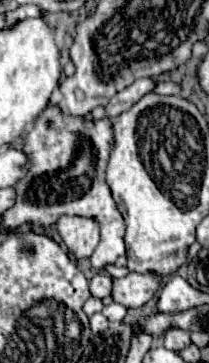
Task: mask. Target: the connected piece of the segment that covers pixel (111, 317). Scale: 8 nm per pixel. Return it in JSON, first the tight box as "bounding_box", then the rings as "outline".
{"bounding_box":[102,303,126,321],"outline":[[[112,303],[112,305],[104,307],[102,313],[106,315],[108,321],[122,321],[124,315],[126,315],[126,307],[122,307],[122,305],[118,305],[118,303]]]}

